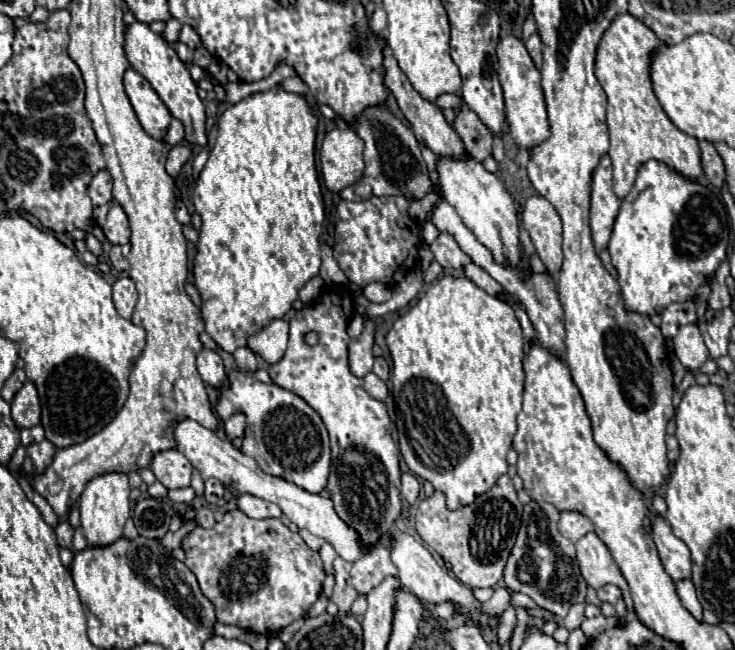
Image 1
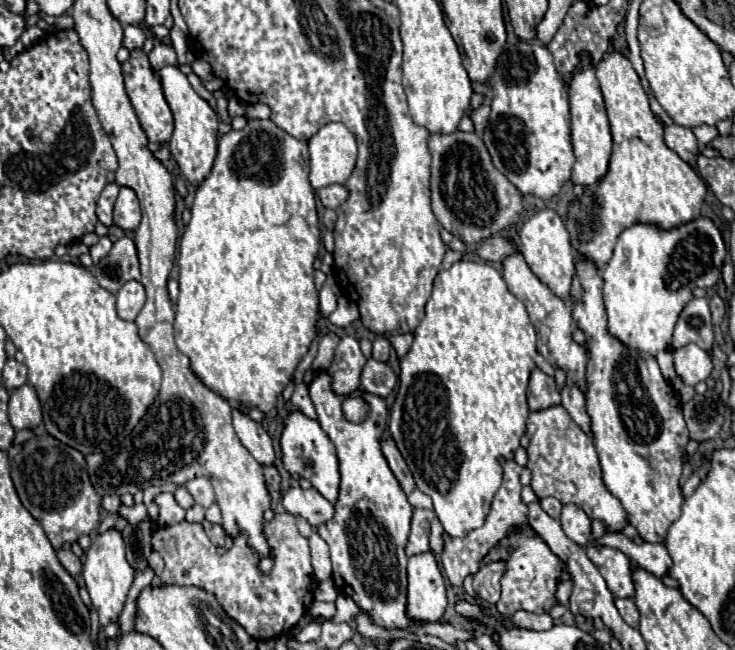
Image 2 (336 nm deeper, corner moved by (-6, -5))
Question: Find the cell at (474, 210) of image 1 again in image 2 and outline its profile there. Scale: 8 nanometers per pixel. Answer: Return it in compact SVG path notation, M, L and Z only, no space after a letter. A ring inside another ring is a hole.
M513 253L511 257L507 257L507 261L503 261L503 279L509 287L509 291L527 307L527 313L533 321L533 327L537 329L538 343L544 345L547 348L537 348L539 353L545 357L547 363L551 363L553 367L557 369L563 369L565 375L567 375L567 385L573 385L573 387L579 387L583 393L587 391L587 377L585 377L585 369L587 369L587 363L589 363L589 355L587 355L587 349L579 343L575 343L571 337L573 337L573 331L575 331L575 321L573 321L573 313L571 309L565 309L565 303L555 297L551 293L551 289L547 289L547 285L543 285L533 273L531 269L527 267L527 263L523 261L521 253ZM547 327L547 328L541 328ZM539 329L547 329L546 334L549 337L542 336L542 331ZM548 332L548 333L547 333Z

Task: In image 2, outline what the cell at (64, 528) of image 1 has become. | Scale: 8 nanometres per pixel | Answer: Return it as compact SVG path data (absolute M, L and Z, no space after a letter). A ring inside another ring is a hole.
M61 549L61 551L57 551L57 557L59 557L61 565L71 573L71 577L79 577L79 573L81 573L81 561L79 561L79 557L73 551Z

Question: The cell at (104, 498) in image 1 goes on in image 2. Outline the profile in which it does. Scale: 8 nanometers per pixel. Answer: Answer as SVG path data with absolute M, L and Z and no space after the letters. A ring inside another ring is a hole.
M109 529L101 535L95 537L91 549L85 553L85 563L83 563L83 579L87 585L87 591L91 595L93 607L97 609L99 615L99 629L109 625L111 621L119 619L123 611L123 603L127 597L127 591L135 579L135 571L131 565L127 565L125 559L125 549L123 549L123 539L121 533L115 529Z

